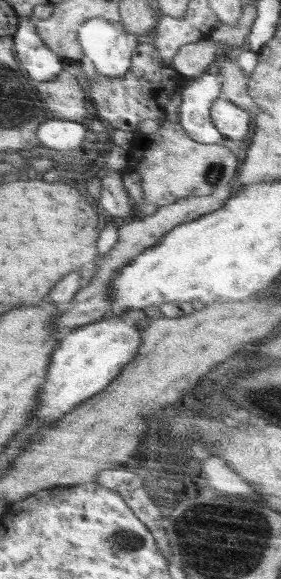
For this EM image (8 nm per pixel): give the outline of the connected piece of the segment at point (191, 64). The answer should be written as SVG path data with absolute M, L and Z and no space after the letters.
M202 40L180 46L173 56L171 67L187 80L200 76L206 72L210 62L214 62L218 46L212 40Z

